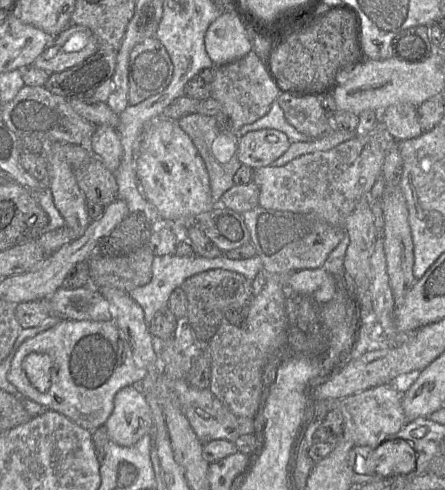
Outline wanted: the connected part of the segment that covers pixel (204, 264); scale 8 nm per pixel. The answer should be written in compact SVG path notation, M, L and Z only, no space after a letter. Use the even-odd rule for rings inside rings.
M175 254L154 256L152 262L151 281L144 286L130 290L128 294L142 307L148 326L159 310L168 307L168 300L174 289L181 287L184 281L191 276L214 269L223 269L236 272L244 275L247 279L252 281L257 276L257 274L262 271L262 262L258 256L254 256L253 258L249 259L238 260L229 259L225 255L216 258L206 258L199 255L194 257L178 257Z

